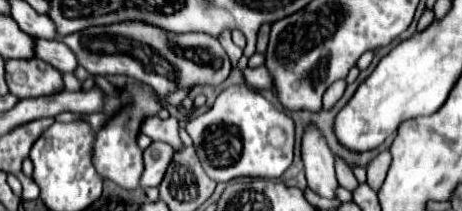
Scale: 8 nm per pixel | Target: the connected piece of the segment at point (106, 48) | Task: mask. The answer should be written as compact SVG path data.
M122 22L106 28L82 30L64 36L62 42L78 56L78 64L90 74L126 74L152 86L158 94L168 94L176 88L196 84L220 84L232 70L230 58L218 38L198 32L172 34L162 32L160 28L150 28L148 24Z

